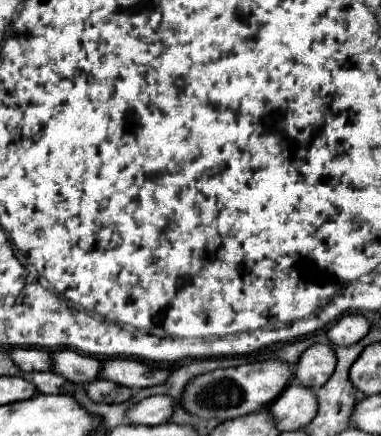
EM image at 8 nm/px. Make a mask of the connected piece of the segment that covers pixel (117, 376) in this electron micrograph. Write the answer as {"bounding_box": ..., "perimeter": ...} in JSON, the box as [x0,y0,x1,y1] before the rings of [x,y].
{"bounding_box":[100,358,168,388],"perimeter":[[[114,358],[114,360],[104,360],[100,368],[100,378],[110,380],[114,384],[126,386],[126,388],[146,388],[154,386],[158,382],[164,382],[168,378],[168,370],[148,366],[138,360],[130,358]]]}

